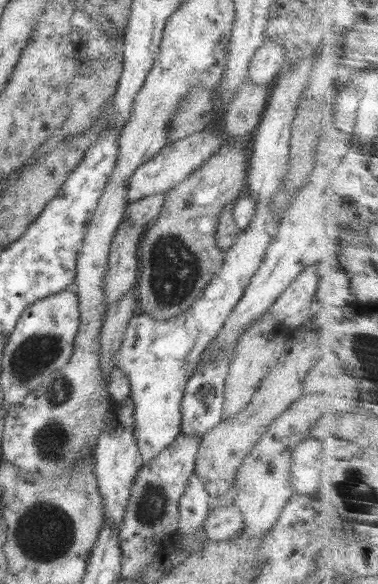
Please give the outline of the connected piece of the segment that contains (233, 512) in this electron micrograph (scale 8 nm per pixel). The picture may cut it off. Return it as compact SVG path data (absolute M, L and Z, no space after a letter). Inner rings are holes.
M235 504L223 509L211 508L204 523L209 538L215 542L237 537L244 529L241 510Z

